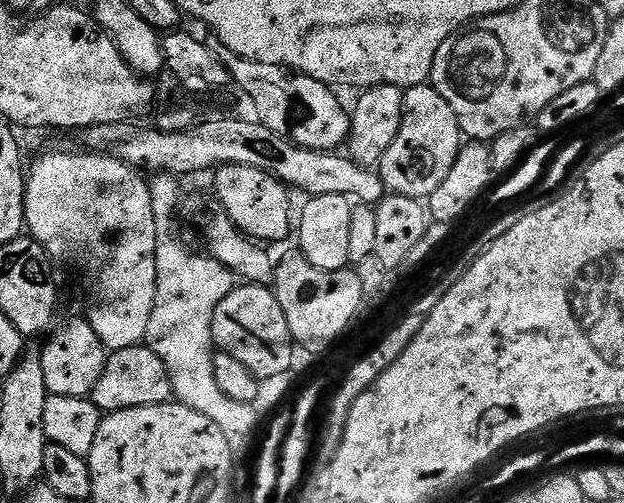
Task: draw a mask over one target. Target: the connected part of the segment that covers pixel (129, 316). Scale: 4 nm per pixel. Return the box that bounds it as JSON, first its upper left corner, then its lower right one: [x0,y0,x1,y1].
[24,152,158,353]

